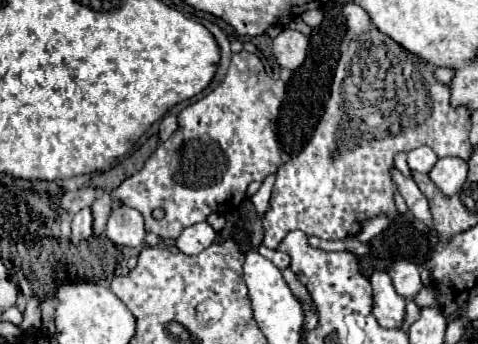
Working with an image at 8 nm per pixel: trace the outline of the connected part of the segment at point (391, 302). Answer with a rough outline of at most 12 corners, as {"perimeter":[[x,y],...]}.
{"perimeter":[[387,272],[370,277],[373,314],[383,328],[401,328],[405,300]]}

